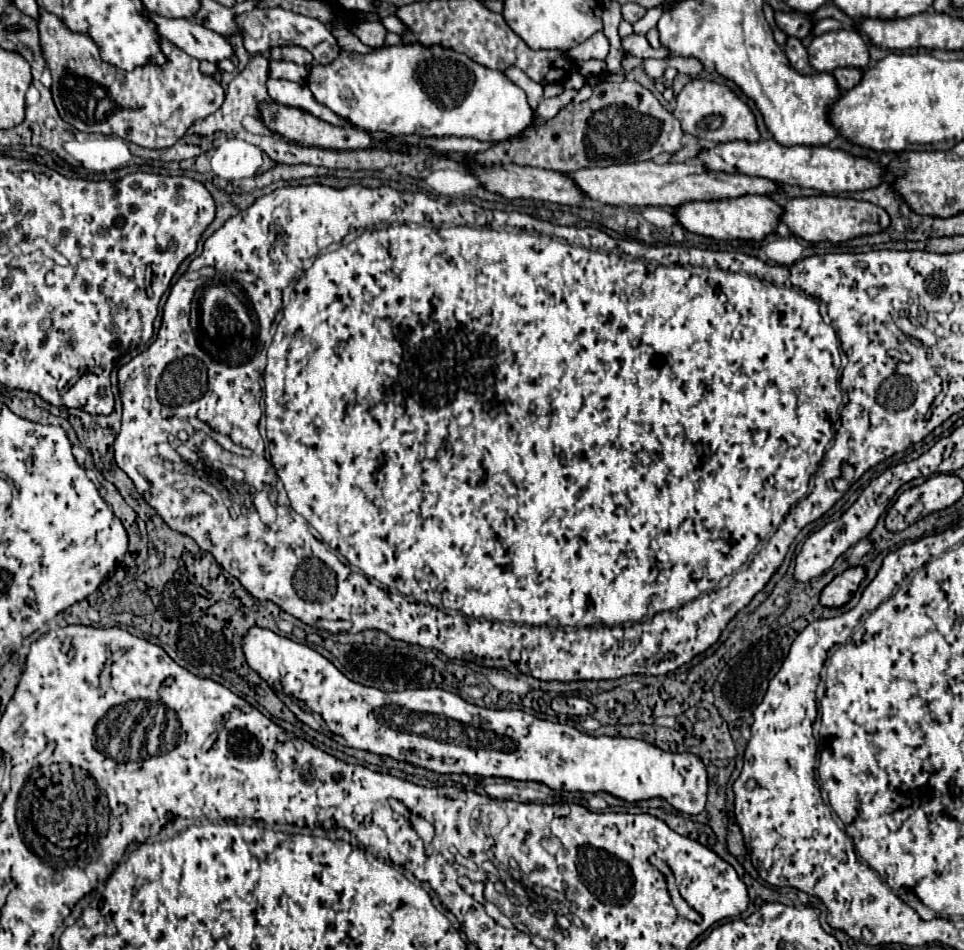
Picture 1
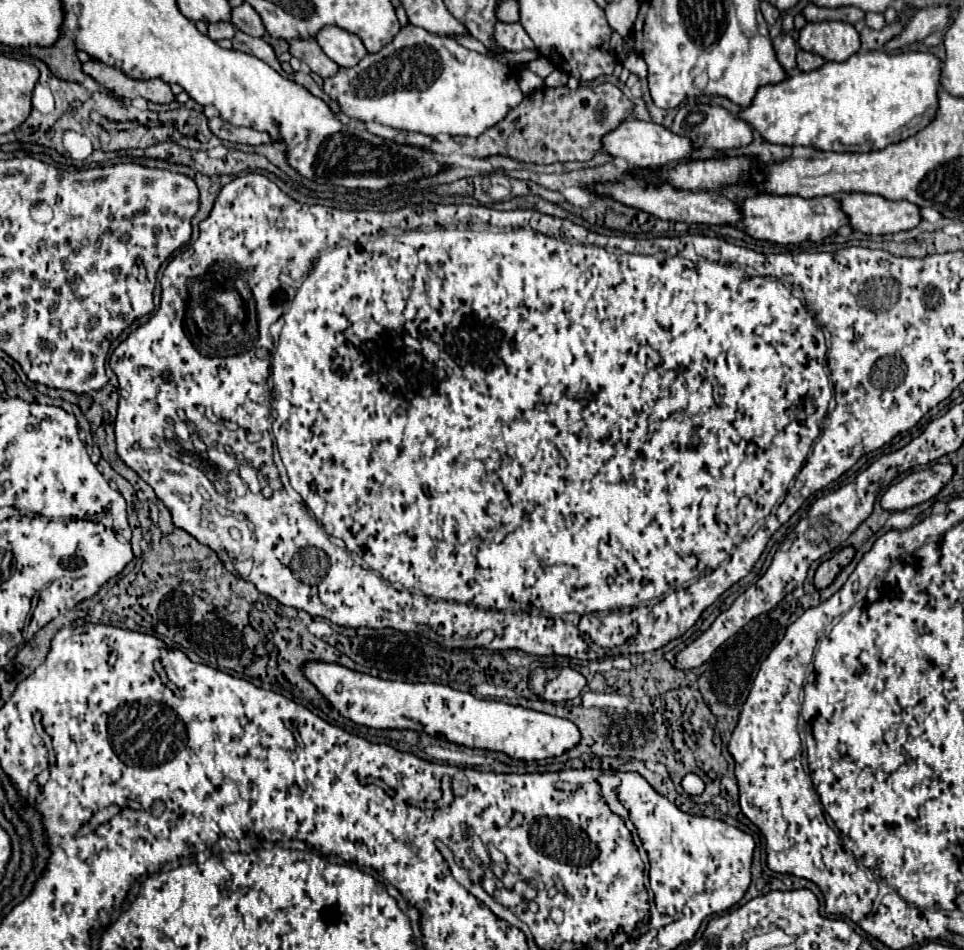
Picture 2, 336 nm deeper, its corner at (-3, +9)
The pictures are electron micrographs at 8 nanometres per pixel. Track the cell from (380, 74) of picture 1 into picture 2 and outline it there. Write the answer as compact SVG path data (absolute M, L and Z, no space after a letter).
M406 25L400 33L378 53L368 53L356 67L340 69L334 77L324 81L324 91L340 103L342 111L358 121L376 121L386 127L400 131L416 131L430 137L440 133L448 135L468 135L476 137L488 127L496 125L512 107L524 99L518 87L518 71L462 47L456 39L440 39L438 35L428 35L428 31Z

